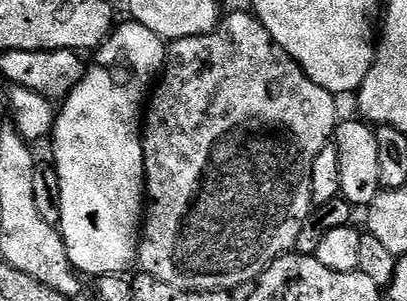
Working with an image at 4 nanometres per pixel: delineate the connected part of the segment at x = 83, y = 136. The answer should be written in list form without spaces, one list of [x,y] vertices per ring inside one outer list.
[[[134,21],[126,22],[120,22],[115,30],[111,32],[111,36],[103,43],[103,46],[94,52],[93,58],[95,60],[89,63],[89,66],[84,70],[83,80],[70,91],[66,99],[62,100],[53,128],[53,140],[55,139],[53,166],[61,177],[61,221],[58,228],[67,246],[72,268],[84,276],[91,275],[90,277],[108,275],[109,273],[122,275],[130,272],[132,270],[130,267],[133,267],[139,254],[139,236],[145,214],[145,180],[143,178],[143,136],[141,134],[141,124],[145,118],[145,104],[148,102],[149,92],[152,90],[153,84],[158,80],[166,64],[167,52],[169,50],[168,44],[161,37],[157,37],[157,33],[153,33],[153,29],[145,29],[145,25]]]

